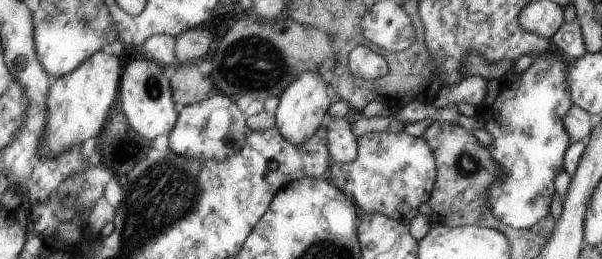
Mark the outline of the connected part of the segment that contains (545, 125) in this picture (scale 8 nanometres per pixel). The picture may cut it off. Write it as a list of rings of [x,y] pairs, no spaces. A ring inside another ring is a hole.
[[[554,47],[545,53],[539,54],[536,60],[534,60],[534,62],[525,71],[517,73],[513,66],[505,74],[503,74],[501,78],[487,81],[488,89],[486,96],[482,103],[476,106],[476,114],[474,116],[483,119],[484,129],[487,130],[491,136],[493,136],[493,142],[487,148],[490,150],[490,154],[494,161],[502,167],[503,174],[503,178],[499,179],[494,185],[491,185],[489,192],[487,192],[487,208],[491,210],[492,214],[495,215],[495,218],[499,218],[501,222],[515,229],[528,229],[533,225],[537,225],[542,218],[545,218],[550,214],[550,206],[551,202],[553,202],[553,194],[555,194],[553,180],[555,180],[555,176],[562,171],[562,168],[565,165],[566,150],[569,148],[571,143],[570,135],[566,130],[565,125],[565,116],[574,106],[573,96],[570,94],[570,64],[571,62],[567,60],[567,56]]]

